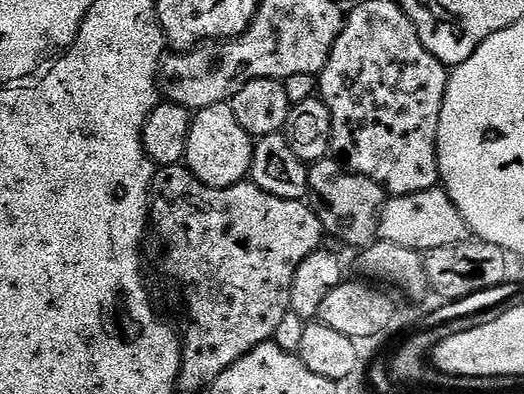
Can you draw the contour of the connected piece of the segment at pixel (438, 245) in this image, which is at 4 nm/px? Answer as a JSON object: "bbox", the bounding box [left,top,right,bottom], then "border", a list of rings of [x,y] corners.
{"bbox":[377,186,471,253],"border":[[[440,186],[427,189],[423,193],[386,198],[381,218],[377,220],[377,233],[386,243],[422,253],[431,249],[443,249],[443,245],[466,242],[471,235],[455,201],[451,201],[449,194]]]}

